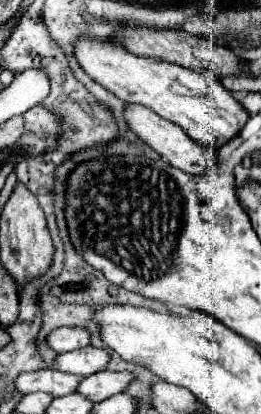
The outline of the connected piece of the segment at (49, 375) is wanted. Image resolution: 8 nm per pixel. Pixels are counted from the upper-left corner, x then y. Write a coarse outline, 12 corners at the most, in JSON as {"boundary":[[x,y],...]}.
{"boundary":[[58,369],[22,373],[16,389],[24,395],[74,393],[82,375]]}

